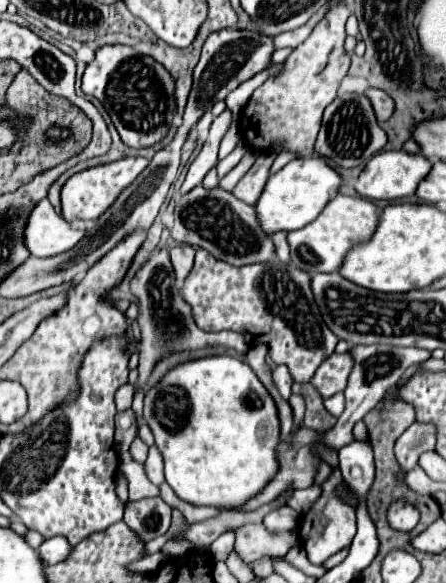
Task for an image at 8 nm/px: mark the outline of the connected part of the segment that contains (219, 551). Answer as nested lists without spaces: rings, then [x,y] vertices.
[[[226,532],[218,537],[209,547],[212,555],[221,561],[225,561],[231,551],[233,550],[235,543],[235,533]]]

